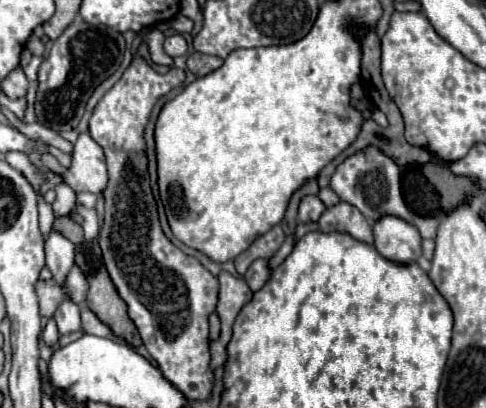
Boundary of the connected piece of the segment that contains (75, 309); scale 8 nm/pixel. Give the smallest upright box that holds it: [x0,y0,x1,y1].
[55,294,81,334]

